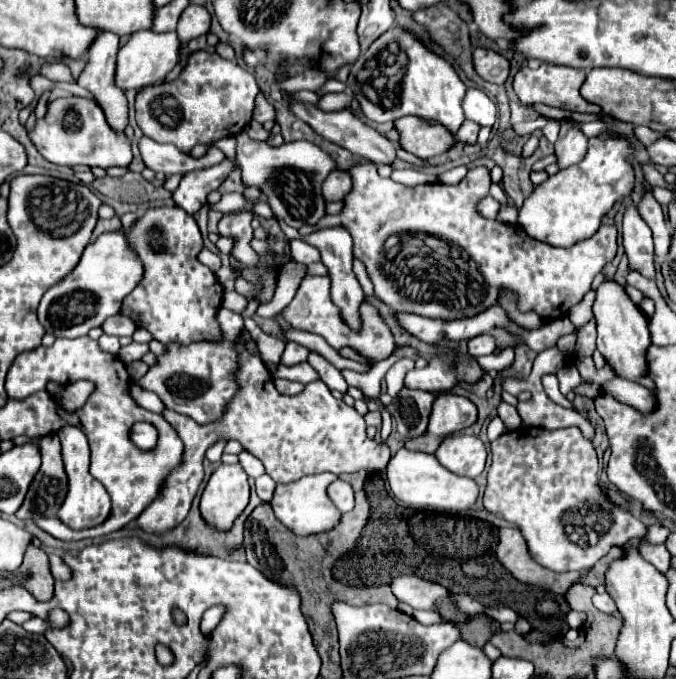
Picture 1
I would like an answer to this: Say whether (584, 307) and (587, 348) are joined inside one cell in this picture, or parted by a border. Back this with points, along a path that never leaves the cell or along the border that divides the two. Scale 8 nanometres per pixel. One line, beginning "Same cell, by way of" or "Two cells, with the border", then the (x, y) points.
Two cells, with the border (576, 328), (581, 328), (585, 324), (587, 324), (589, 320), (594, 319)

